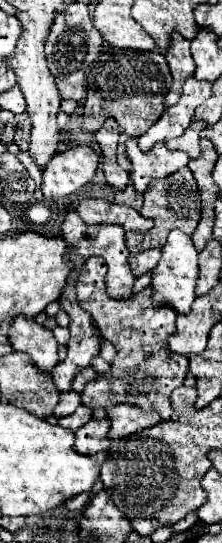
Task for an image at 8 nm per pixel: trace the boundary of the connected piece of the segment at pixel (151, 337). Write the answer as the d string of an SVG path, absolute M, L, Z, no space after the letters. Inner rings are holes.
M90 258L76 280L76 296L82 308L92 314L102 336L110 340L118 352L112 362L112 372L108 376L98 374L96 380L86 384L82 392L82 404L92 410L100 406L112 408L114 404L136 404L144 410L158 410L162 420L174 420L176 412L170 404L170 392L182 386L188 372L188 358L170 352L166 344L170 334L176 332L174 322L178 312L174 312L170 306L154 306L154 288L150 286L130 300L112 300L106 294L106 273L107 266L102 258Z

